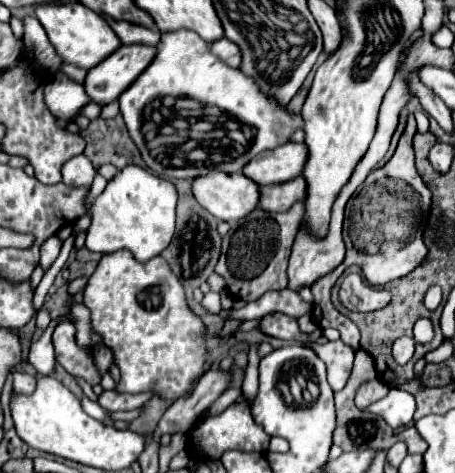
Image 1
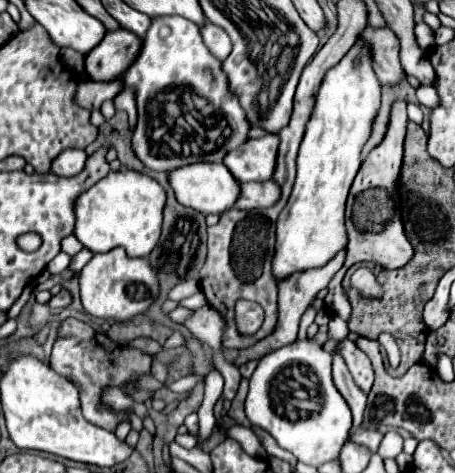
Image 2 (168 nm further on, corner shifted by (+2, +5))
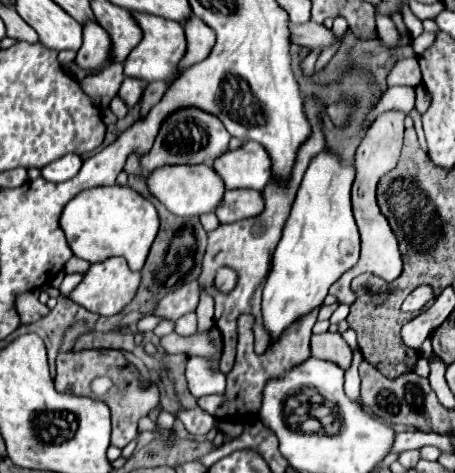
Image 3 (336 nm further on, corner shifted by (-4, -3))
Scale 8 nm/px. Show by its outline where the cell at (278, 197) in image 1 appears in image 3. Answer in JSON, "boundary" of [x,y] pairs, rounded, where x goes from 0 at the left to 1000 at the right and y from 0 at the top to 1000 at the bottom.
{"boundary":[[[497,402],[475,457],[484,469],[523,469],[580,444],[580,419],[567,402]]]}

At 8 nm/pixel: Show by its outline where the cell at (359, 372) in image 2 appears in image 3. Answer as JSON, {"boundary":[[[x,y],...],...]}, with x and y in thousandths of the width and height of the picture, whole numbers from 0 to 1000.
{"boundary":[[[712,702],[686,710],[686,753],[738,765],[747,778],[765,778],[774,765],[774,736],[747,710],[747,702]]]}

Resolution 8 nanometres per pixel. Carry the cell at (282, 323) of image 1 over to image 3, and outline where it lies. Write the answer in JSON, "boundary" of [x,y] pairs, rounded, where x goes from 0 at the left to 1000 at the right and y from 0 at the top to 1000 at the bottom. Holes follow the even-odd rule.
{"boundary":[[[673,207],[668,216],[668,228],[673,228],[673,245],[686,262],[686,288],[677,292],[677,300],[668,300],[668,309],[659,313],[655,321],[655,338],[651,338],[651,351],[642,359],[642,372],[637,381],[629,385],[629,397],[615,397],[615,385],[598,385],[580,397],[580,423],[585,423],[585,440],[576,452],[567,457],[554,457],[554,461],[541,461],[541,465],[527,465],[527,469],[510,469],[510,474],[484,474],[475,486],[457,490],[457,524],[453,524],[453,537],[448,537],[448,567],[444,567],[444,579],[435,588],[435,596],[444,605],[453,605],[457,622],[466,622],[470,638],[475,638],[475,664],[470,664],[470,685],[475,693],[488,702],[488,719],[492,719],[492,748],[484,757],[484,782],[492,791],[501,791],[514,774],[514,757],[519,757],[519,727],[523,727],[523,668],[527,664],[554,664],[558,668],[558,689],[554,689],[554,702],[558,710],[567,710],[567,736],[585,736],[585,719],[589,719],[589,706],[585,698],[563,685],[563,677],[571,677],[571,638],[576,638],[576,609],[580,609],[580,592],[593,575],[593,550],[598,550],[598,533],[611,516],[611,507],[620,503],[620,482],[629,474],[629,461],[637,452],[637,440],[642,440],[642,427],[646,427],[646,414],[651,414],[651,402],[659,393],[659,381],[681,347],[681,338],[708,321],[712,313],[712,283],[703,275],[703,262],[699,262],[699,241],[703,233],[712,233],[712,224],[699,224],[686,207]],[[488,562],[505,562],[523,575],[523,605],[505,617],[505,622],[484,622],[466,596],[470,596],[470,579],[475,579],[475,567],[488,567]]]}

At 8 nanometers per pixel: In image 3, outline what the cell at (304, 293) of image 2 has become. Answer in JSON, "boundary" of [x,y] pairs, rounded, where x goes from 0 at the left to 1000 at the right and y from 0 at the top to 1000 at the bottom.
{"boundary":[[[699,655],[681,660],[659,681],[646,681],[633,693],[633,702],[624,702],[615,710],[615,719],[580,748],[563,748],[558,744],[558,710],[545,706],[545,668],[527,668],[523,748],[519,748],[514,778],[497,795],[497,825],[492,825],[492,833],[470,837],[470,846],[453,846],[453,837],[440,841],[435,858],[448,871],[457,871],[462,879],[470,879],[475,888],[523,892],[523,888],[563,884],[567,867],[571,867],[571,854],[576,854],[580,812],[589,812],[585,803],[615,803],[620,795],[633,791],[633,782],[642,782],[646,774],[659,774],[668,761],[677,761],[686,753],[686,744],[681,744],[681,710],[686,710],[686,689],[695,681],[695,664],[699,664]]]}

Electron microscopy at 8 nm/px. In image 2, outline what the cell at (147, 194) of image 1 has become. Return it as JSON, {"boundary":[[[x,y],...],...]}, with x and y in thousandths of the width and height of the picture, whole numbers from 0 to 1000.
{"boundary":[[[295,359],[242,364],[167,423],[163,499],[207,537],[273,520],[281,541],[316,545],[352,507],[360,436],[365,402],[338,376]]]}

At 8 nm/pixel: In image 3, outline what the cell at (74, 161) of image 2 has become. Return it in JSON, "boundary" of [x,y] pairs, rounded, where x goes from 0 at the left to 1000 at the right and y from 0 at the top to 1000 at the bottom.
{"boundary":[[[145,326],[132,338],[119,338],[114,347],[97,351],[88,364],[92,364],[92,376],[110,385],[141,385],[141,381],[163,376],[176,351],[180,351],[180,334],[171,326]]]}

